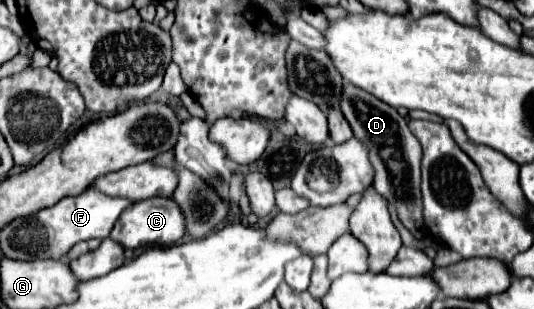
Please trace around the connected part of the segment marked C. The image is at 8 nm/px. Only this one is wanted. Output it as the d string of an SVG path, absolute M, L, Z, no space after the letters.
M148 198L130 204L114 224L110 238L118 242L126 250L136 250L142 246L172 246L180 242L186 234L186 224L182 222L182 212L178 210L178 204L170 202L170 198Z

